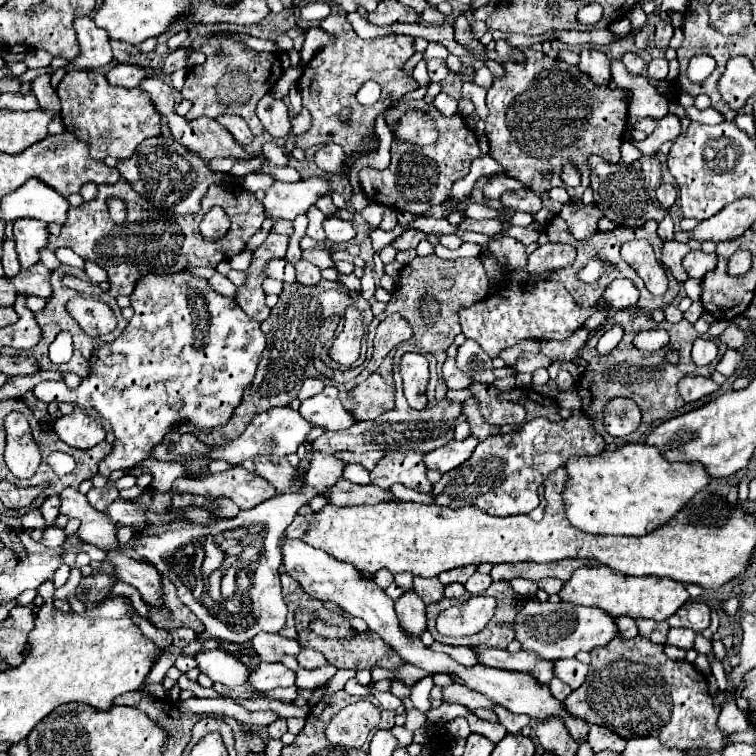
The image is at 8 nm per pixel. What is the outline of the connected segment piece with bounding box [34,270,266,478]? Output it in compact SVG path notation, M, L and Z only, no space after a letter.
M186 270L166 276L148 274L140 278L130 302L134 308L134 318L112 344L104 344L104 348L94 352L92 374L86 376L76 390L68 390L64 382L50 380L40 382L34 388L36 398L46 404L72 402L78 408L94 408L112 424L116 444L98 464L98 472L106 478L112 472L128 470L150 458L152 448L162 442L164 434L176 424L192 422L204 432L226 424L234 408L240 404L242 392L252 382L262 350L266 348L266 336L260 330L260 324L250 318L234 298L220 296L208 286L206 280L196 278Z

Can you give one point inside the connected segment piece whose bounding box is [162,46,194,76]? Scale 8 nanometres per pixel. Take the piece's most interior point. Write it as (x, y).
(178, 60)

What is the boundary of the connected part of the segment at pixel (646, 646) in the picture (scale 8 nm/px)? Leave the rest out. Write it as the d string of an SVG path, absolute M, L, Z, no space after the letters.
M636 636L632 640L616 638L604 648L596 648L590 652L592 662L590 662L590 672L586 682L574 690L566 700L564 706L570 714L586 720L588 724L598 724L604 726L622 738L640 738L640 736L654 736L658 738L664 746L668 748L698 748L702 752L716 752L726 746L726 734L718 730L718 714L720 706L714 704L714 698L708 694L708 682L706 676L700 674L694 664L686 660L670 660L664 654L662 644L654 644L644 636Z

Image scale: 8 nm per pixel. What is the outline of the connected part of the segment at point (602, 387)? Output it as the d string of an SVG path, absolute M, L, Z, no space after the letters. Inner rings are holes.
M618 310L614 312L610 318L614 318L614 324L622 324L626 334L622 338L622 342L610 352L610 354L598 354L596 350L596 344L598 344L598 338L600 338L600 332L594 332L586 346L582 348L582 358L588 362L588 368L582 376L582 380L578 382L578 394L582 396L582 412L592 416L594 418L594 428L596 432L600 432L600 436L610 444L610 442L616 442L616 444L626 444L626 442L638 442L644 434L648 434L652 430L652 424L656 420L666 420L670 418L672 414L676 414L682 406L684 406L684 400L680 398L678 394L678 380L680 378L686 378L686 376L712 376L714 372L714 364L712 362L710 366L696 366L692 360L690 360L690 348L692 348L692 342L698 338L694 326L688 322L688 320L682 320L678 324L668 324L668 322L660 322L656 324L652 314L650 312L644 312L644 310ZM650 328L664 328L666 332L670 332L670 346L664 348L664 350L658 350L658 352L640 352L632 340L638 332L642 330L650 330ZM668 350L678 350L680 352L680 360L672 366L668 360L666 360L666 352ZM612 398L632 398L634 402L638 402L640 410L642 410L642 424L640 428L626 436L626 438L612 438L606 430L604 430L604 424L602 424L602 412L604 412L604 406L612 400Z

